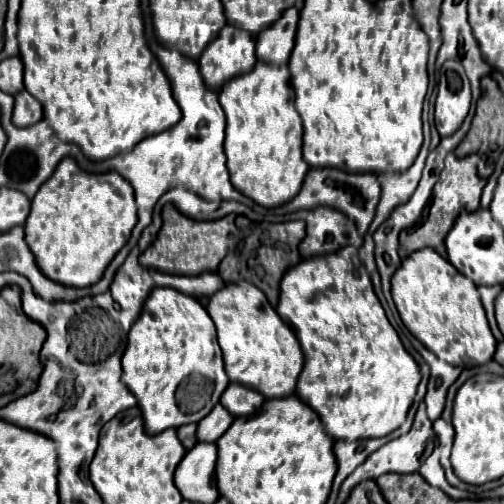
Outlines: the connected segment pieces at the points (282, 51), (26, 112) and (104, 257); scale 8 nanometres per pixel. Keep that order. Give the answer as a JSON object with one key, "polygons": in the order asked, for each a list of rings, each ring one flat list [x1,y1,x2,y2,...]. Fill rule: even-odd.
{"polygons":[[[295,7,287,9,271,29,265,29,257,35,257,59,265,61,267,65,285,65,289,61,295,33,297,33,297,19,299,13]],[[19,91,15,95,15,107,13,107,13,123,17,127,27,127,37,123,43,117,39,101,31,97,27,91]],[[65,157,31,199,25,241,47,279,81,289,99,283,111,259,127,243,135,223,133,189,119,173,91,175,81,171,71,157]]]}

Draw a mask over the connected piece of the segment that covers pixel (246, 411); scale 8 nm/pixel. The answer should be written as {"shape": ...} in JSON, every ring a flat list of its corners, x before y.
{"shape":[[229,385,223,391,221,405,233,417,249,417,259,411,259,407,263,405,263,397,259,397,259,393,251,393,249,389,243,389,243,385]]}

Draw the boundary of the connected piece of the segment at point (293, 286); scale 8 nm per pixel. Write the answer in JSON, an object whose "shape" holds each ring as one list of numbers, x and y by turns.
{"shape":[[341,249,335,257,311,257,295,265,295,269,289,269,281,281,277,313,297,335,305,355,295,395,321,417,329,437,335,441,375,439,401,427,413,403,421,373,391,327,357,249]]}

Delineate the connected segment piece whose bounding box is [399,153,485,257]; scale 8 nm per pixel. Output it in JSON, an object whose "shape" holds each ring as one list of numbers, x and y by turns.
{"shape":[[449,153,445,157,445,169,441,171,439,181,433,187,433,199,429,205,429,215,425,225,417,227,415,231,403,231,399,235,399,255,407,257,413,251,419,251,423,247,431,247,435,249,441,257,445,257,445,235,449,233,453,221,457,219,457,215,461,213,461,209,465,211,475,211,479,207,479,199,481,199,481,191,485,187,485,181,477,177,477,157,475,155,467,155,463,159,457,159,453,153]]}

